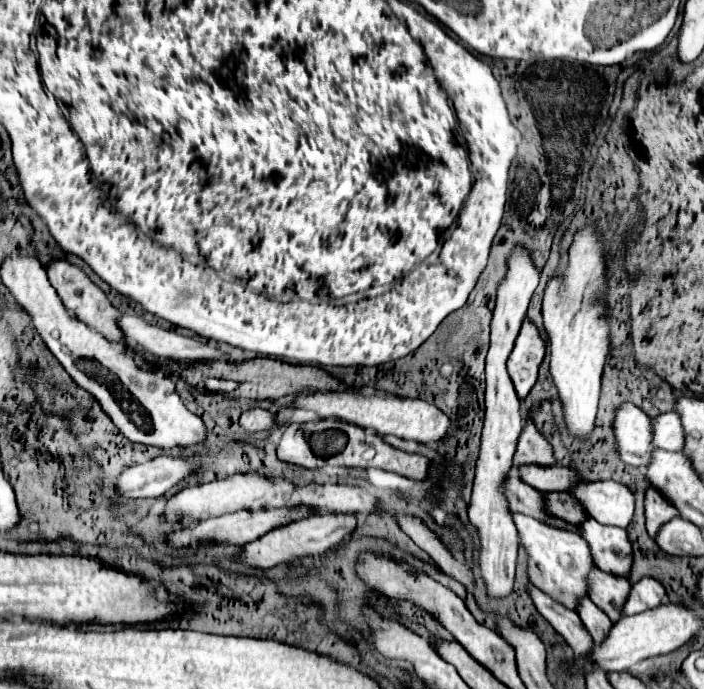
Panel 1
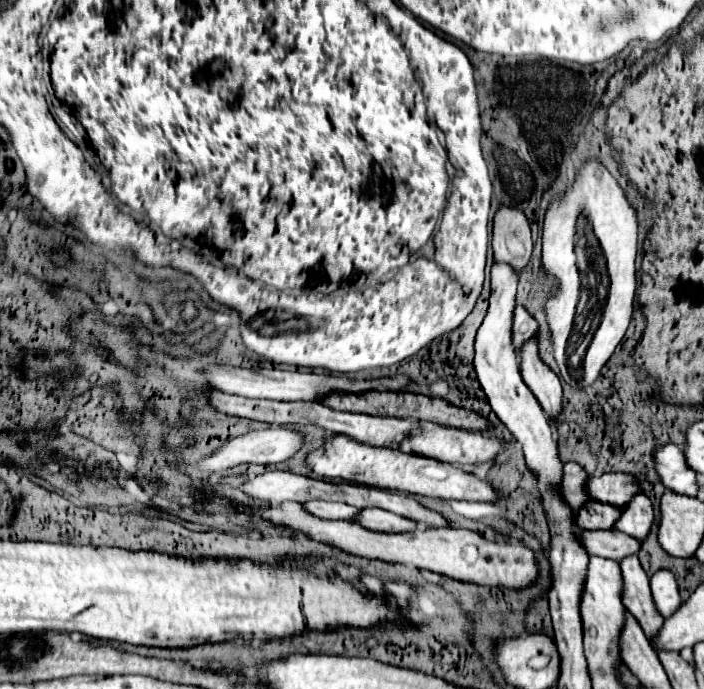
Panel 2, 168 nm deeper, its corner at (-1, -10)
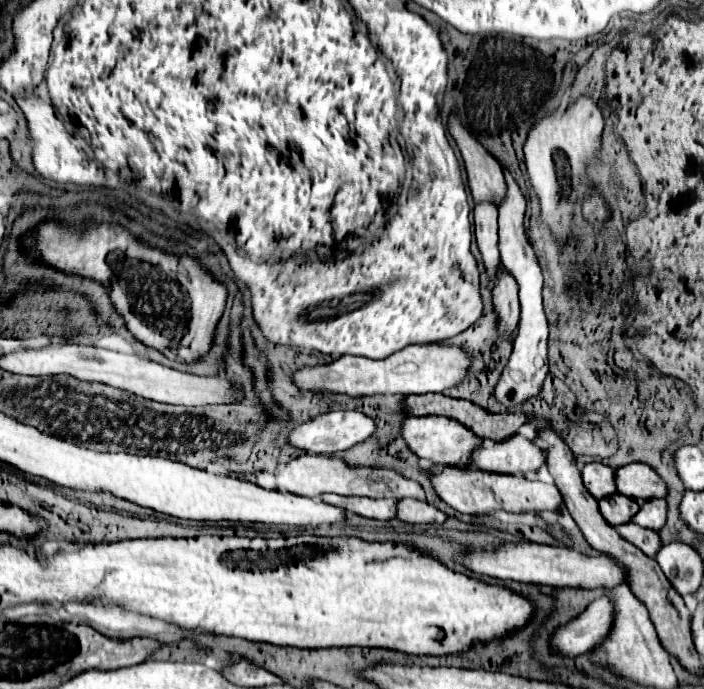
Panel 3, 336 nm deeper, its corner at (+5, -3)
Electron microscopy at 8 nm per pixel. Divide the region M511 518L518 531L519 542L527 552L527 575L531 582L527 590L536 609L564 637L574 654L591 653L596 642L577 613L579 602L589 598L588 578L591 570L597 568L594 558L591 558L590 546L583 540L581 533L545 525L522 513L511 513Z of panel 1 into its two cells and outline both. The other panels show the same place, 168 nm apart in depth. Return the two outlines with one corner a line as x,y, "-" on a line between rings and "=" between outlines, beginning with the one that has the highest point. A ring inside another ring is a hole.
511,513
518,531
519,542
527,552
527,575
531,584
541,589
548,597
564,607
577,612
579,602
589,598
590,588
588,578
591,570
597,568
594,558
591,558
590,546
583,540
582,534
565,531
534,520
522,513
=
533,584
528,585
527,590
540,615
564,637
574,654
591,653
596,642
590,632
587,632
577,612
560,605

